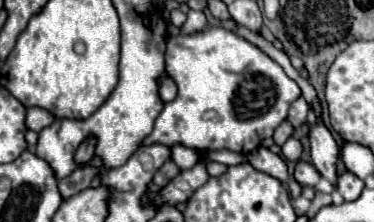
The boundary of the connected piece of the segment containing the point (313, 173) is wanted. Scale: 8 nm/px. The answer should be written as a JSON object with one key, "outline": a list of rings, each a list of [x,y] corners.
{"outline":[[[296,162],[296,170],[294,170],[294,178],[302,184],[302,186],[316,186],[320,180],[318,170],[310,164],[310,162]]]}

